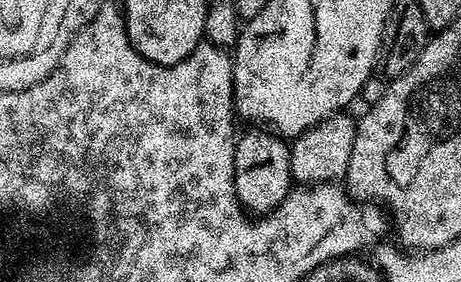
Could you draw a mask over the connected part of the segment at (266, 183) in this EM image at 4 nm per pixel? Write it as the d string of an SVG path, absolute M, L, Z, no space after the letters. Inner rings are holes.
M248 128L236 139L234 188L241 206L252 216L269 214L294 189L290 172L290 146L279 134L267 128Z

